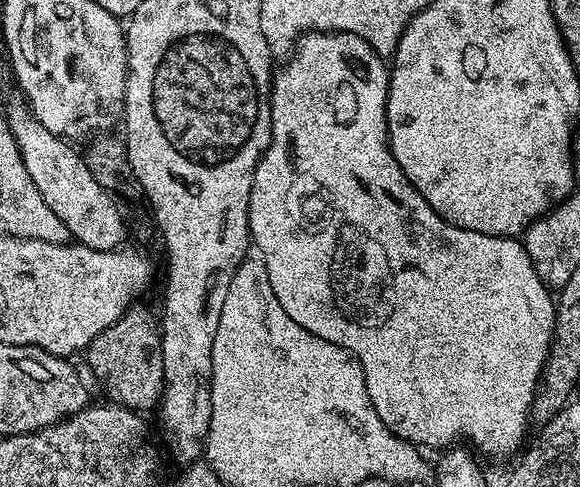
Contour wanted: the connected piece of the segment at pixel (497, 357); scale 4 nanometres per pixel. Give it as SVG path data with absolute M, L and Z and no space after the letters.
M309 31L295 44L293 54L284 62L288 63L274 72L271 81L271 140L259 158L253 173L253 189L249 193L251 243L254 250L263 254L269 285L273 285L281 309L285 309L285 313L289 313L289 317L293 317L293 321L313 337L343 347L354 355L365 373L369 401L373 409L377 409L377 417L381 417L394 435L420 449L446 449L466 441L480 456L503 459L519 446L524 446L523 434L529 428L535 387L539 384L555 332L557 303L518 238L473 233L446 223L405 177L387 144L389 67L375 51L378 50L372 44L348 31Z

